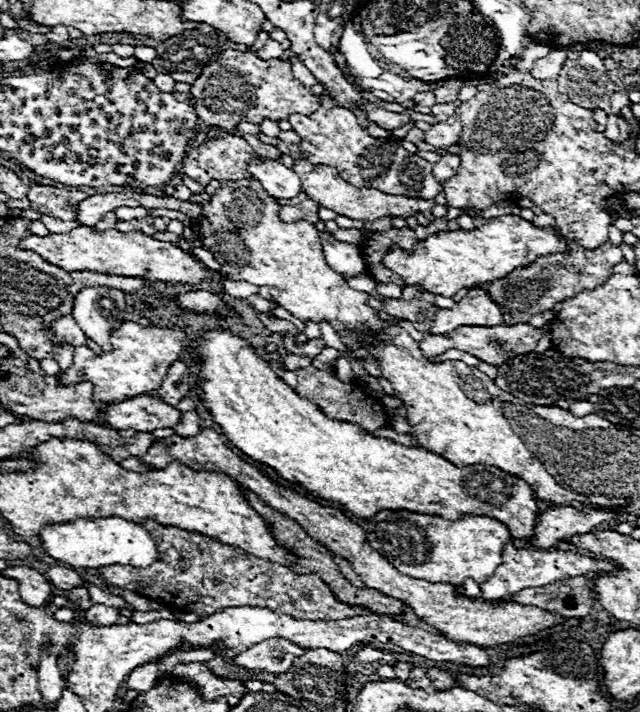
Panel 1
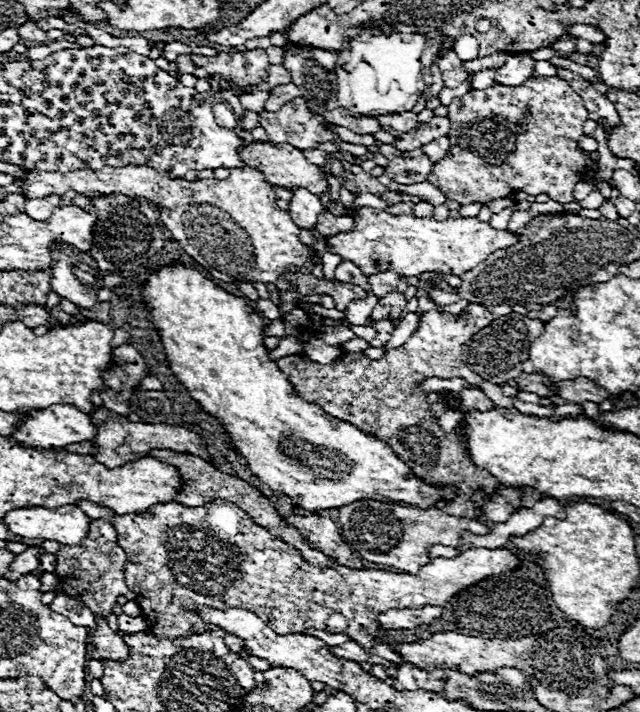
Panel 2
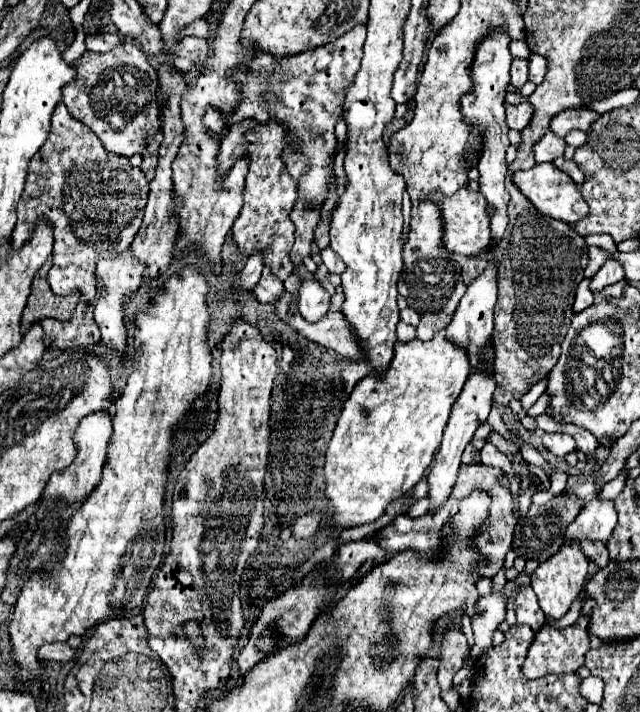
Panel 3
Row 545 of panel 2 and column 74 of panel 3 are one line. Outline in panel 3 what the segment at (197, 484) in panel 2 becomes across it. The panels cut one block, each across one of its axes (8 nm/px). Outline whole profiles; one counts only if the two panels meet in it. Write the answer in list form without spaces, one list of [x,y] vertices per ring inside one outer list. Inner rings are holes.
[[[44,268],[32,282],[32,292],[30,292],[28,304],[22,314],[22,334],[30,328],[30,324],[34,320],[42,320],[42,318],[66,320],[66,318],[70,318],[78,300],[80,300],[78,292],[68,294],[68,296],[54,294],[50,290],[50,286],[46,284],[46,268]]]

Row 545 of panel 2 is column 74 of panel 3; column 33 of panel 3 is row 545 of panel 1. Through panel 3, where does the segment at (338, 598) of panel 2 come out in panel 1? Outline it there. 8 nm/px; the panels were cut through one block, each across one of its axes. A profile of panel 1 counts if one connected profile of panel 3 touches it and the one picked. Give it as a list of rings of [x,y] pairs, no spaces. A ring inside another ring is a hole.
[[[144,522],[142,526],[154,536],[154,542],[162,552],[162,560],[150,568],[116,564],[98,570],[110,584],[132,590],[148,600],[156,600],[170,610],[196,612],[206,618],[208,614],[222,612],[232,606],[260,606],[278,614],[288,614],[296,620],[336,620],[372,614],[360,606],[346,606],[340,602],[316,574],[298,574],[286,566],[246,554],[242,548],[222,544],[198,532],[162,526],[158,522]]]

